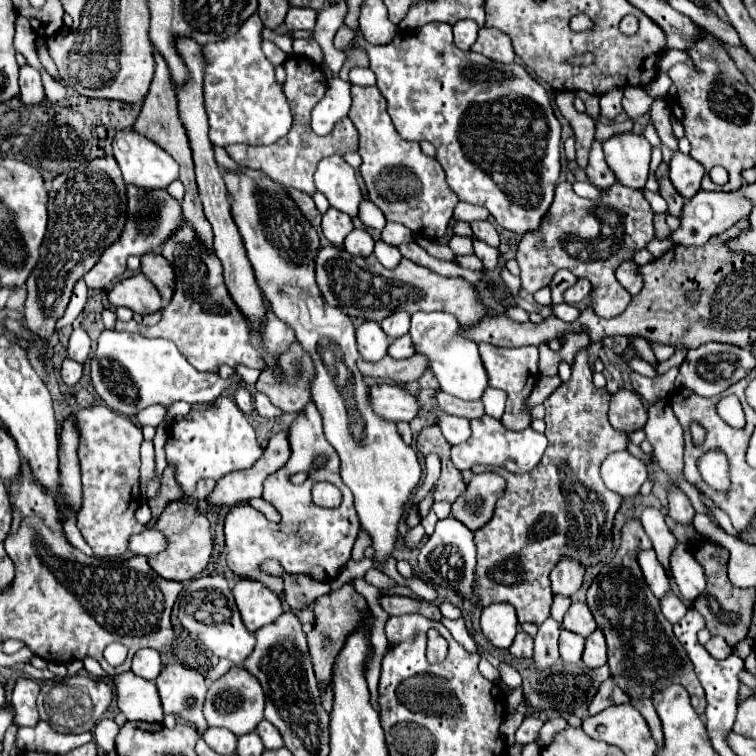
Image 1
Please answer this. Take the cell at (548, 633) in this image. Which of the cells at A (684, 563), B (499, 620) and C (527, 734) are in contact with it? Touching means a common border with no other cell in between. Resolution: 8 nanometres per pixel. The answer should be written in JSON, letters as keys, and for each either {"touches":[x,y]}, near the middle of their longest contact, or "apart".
{"A":"apart","B":"apart","C":"apart"}

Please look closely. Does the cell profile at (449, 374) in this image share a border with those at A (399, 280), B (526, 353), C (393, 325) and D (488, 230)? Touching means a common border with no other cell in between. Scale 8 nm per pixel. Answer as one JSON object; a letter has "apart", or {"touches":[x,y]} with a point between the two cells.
{"A":{"touches":[440,311]},"B":{"touches":[483,364]},"C":{"touches":[409,324]},"D":"apart"}

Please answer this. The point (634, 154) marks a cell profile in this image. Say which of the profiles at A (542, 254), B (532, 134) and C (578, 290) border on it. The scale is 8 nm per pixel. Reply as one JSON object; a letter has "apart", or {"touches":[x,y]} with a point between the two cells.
{"A":{"touches":[627,186]},"B":"apart","C":"apart"}

